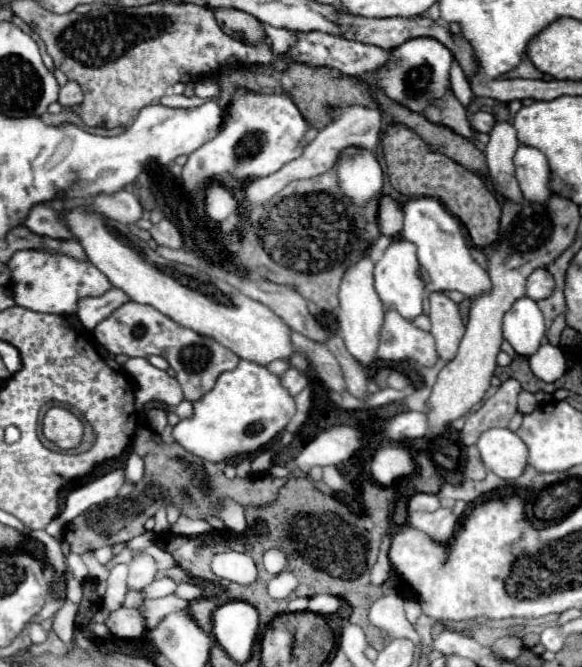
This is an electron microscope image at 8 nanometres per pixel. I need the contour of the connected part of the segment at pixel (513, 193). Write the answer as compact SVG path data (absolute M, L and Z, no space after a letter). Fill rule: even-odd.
M497 122L489 134L489 144L485 150L491 182L501 196L511 202L523 204L523 194L519 182L515 180L515 148L519 148L515 128L509 122Z

